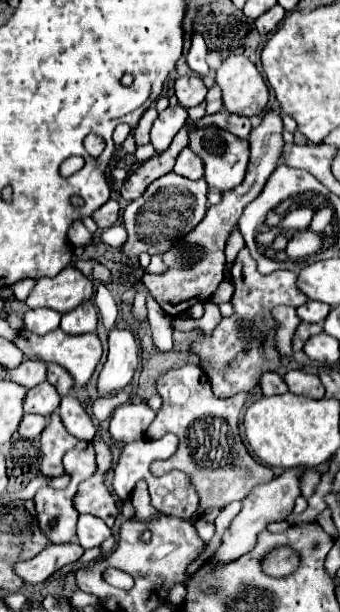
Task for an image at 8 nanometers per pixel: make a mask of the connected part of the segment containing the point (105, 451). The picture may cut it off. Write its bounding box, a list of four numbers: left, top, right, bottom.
[74,439,118,527]

